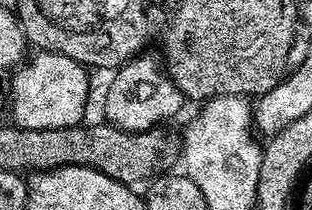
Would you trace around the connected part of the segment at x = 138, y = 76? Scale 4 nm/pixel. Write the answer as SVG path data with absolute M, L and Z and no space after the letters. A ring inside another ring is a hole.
M141 55L127 61L111 74L112 82L104 93L104 113L107 124L122 131L141 133L163 126L186 104L184 93L172 82L161 58Z

